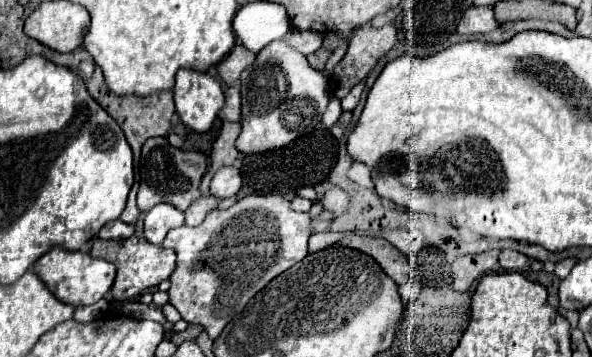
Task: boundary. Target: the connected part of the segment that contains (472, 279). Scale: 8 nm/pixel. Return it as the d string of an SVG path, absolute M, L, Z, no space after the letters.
M489 250L481 254L459 256L453 262L453 288L467 292L481 276L493 272L497 268L499 250Z

